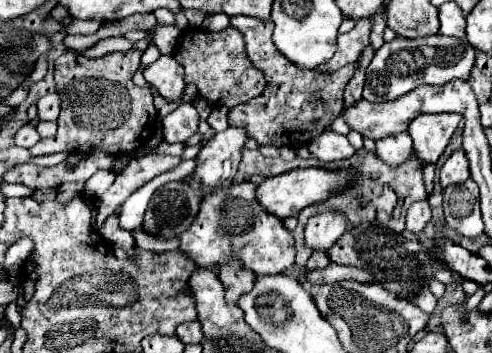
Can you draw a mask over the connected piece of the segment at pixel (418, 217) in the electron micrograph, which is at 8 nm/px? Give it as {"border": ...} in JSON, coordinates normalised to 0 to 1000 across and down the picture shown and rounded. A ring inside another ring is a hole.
{"border":[[[843,572],[831,601],[827,601],[827,629],[823,629],[823,652],[835,657],[835,663],[856,663],[864,635],[872,629],[876,618],[876,589],[868,572]]]}

